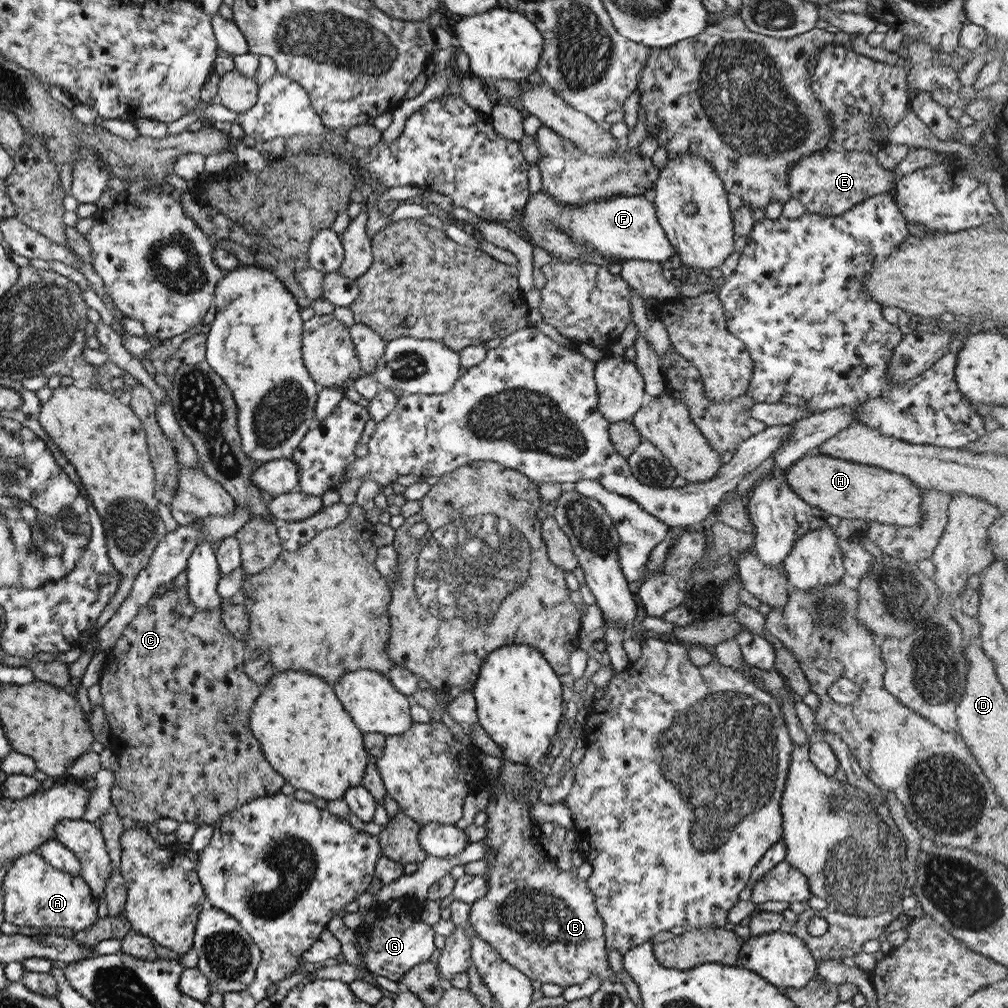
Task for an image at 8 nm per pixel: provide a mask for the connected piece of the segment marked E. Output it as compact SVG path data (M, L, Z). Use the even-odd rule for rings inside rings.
M828 147L793 162L787 174L787 188L790 198L798 200L805 212L822 216L840 216L870 196L891 193L894 188L893 180L894 172L881 167L874 154Z

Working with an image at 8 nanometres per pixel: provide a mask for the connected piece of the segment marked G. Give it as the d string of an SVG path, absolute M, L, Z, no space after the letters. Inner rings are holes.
M408 896L380 901L374 911L373 922L364 923L357 929L353 929L355 932L353 948L363 952L359 954L358 959L367 972L397 981L407 970L422 964L422 962L434 960L437 953L433 943L434 932L431 925L423 923L420 919L422 907L422 902ZM359 938L363 938L367 942L365 949L359 947Z

